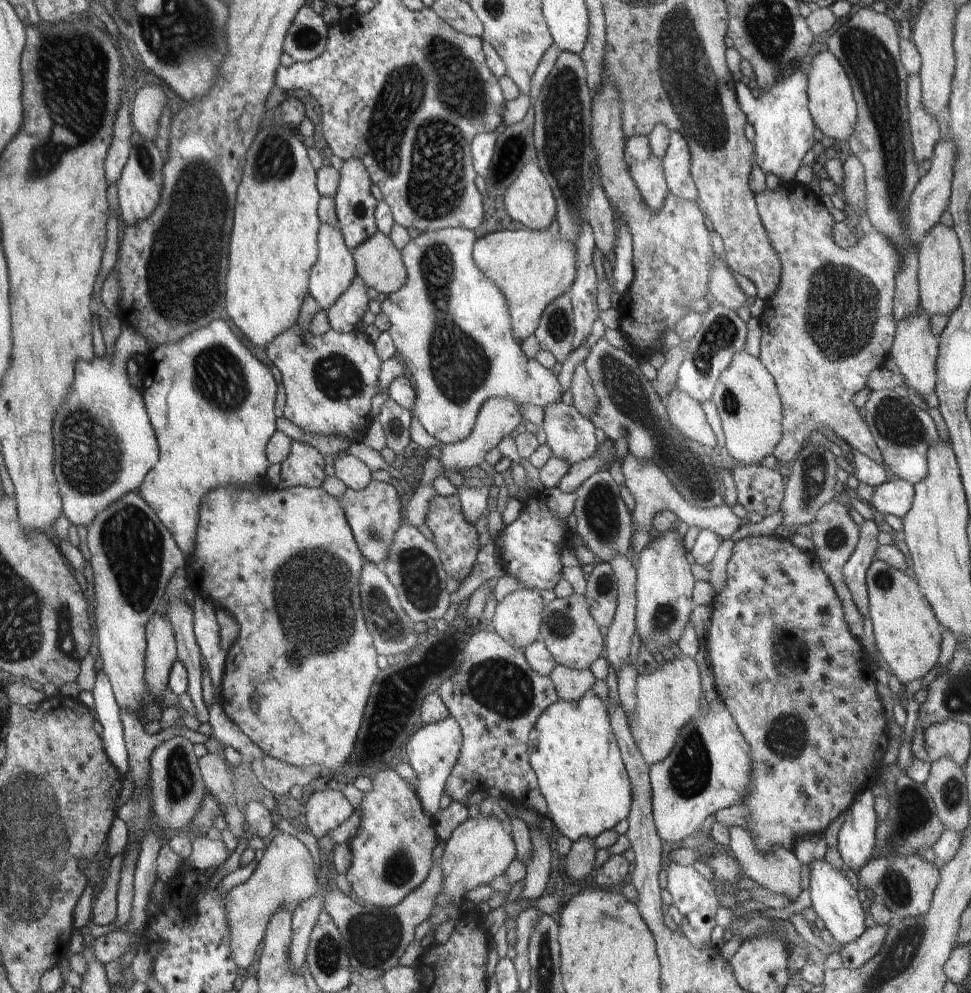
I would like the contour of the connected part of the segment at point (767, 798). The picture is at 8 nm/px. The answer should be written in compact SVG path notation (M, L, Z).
M750 536L734 543L732 556L727 566L727 579L724 590L715 595L712 604L712 616L708 626L708 636L704 646L710 656L714 682L719 697L730 716L738 725L744 740L750 748L752 758L752 784L748 788L748 796L744 796L743 806L748 806L748 832L756 840L758 852L772 852L772 848L782 846L792 851L796 838L806 835L821 835L840 814L850 808L856 794L871 790L879 784L882 774L884 753L888 750L888 727L881 699L876 691L876 677L873 666L867 658L859 639L852 636L846 624L842 603L834 586L826 576L818 557L813 551L798 549L789 539L778 536Z

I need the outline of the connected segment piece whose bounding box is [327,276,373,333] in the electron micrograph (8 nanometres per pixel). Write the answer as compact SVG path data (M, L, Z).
M356 276L348 290L327 309L328 322L334 332L347 333L356 330L356 324L369 310L368 302L373 295L366 292L366 286L367 284Z

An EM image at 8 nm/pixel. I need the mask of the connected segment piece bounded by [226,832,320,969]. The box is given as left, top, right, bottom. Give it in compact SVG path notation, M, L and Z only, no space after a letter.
M279 833L268 844L263 858L258 862L250 878L228 893L228 926L230 926L230 950L239 969L248 969L254 958L258 944L264 940L268 922L280 908L292 914L300 903L318 894L318 877L315 860L308 847L300 839L287 833Z

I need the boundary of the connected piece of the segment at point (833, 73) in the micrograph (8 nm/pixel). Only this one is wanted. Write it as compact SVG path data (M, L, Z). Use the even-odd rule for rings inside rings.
M826 49L816 52L807 71L809 112L816 128L820 128L823 134L836 141L846 141L852 134L857 120L857 104L846 70L842 68L840 60L836 60L836 56Z

